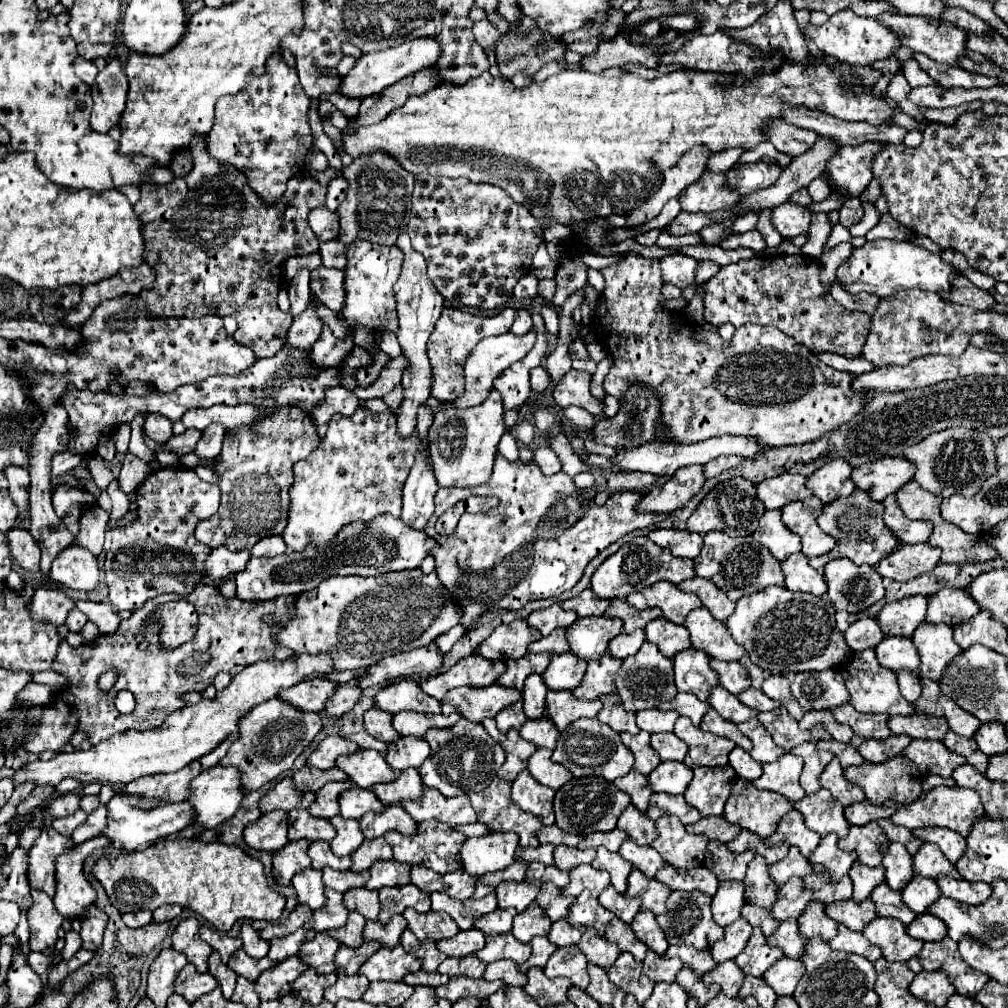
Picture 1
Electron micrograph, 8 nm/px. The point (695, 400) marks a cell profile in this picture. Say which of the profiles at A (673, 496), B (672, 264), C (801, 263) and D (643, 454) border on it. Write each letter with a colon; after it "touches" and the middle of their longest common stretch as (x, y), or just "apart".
A: apart
B: touches (661, 271)
C: touches (780, 331)
D: touches (723, 435)

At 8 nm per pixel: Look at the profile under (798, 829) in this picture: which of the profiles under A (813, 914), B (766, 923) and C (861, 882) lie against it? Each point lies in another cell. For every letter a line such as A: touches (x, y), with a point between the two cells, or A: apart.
A: apart
B: apart
C: apart

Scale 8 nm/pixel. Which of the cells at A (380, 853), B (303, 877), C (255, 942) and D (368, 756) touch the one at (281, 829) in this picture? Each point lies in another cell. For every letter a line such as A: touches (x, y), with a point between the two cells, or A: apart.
A: apart
B: apart
C: apart
D: apart

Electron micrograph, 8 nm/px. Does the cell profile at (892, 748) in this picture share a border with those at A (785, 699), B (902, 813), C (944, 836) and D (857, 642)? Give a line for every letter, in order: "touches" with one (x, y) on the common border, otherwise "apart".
A: apart
B: apart
C: apart
D: apart

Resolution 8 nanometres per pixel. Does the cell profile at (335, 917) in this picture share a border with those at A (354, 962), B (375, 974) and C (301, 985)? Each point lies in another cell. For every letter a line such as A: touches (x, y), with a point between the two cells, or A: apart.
A: apart
B: apart
C: apart

